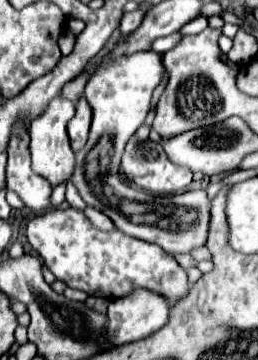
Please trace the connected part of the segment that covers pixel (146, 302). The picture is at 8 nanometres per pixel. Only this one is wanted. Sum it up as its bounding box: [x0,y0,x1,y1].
[107,288,171,344]

